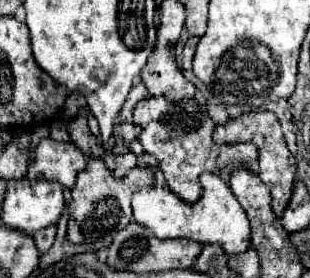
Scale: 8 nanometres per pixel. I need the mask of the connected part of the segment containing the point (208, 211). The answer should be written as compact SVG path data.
M202 173L204 193L196 203L184 203L168 187L144 187L132 197L136 221L148 227L158 239L192 239L198 243L218 243L226 255L242 255L250 247L250 221L226 185L216 173Z

